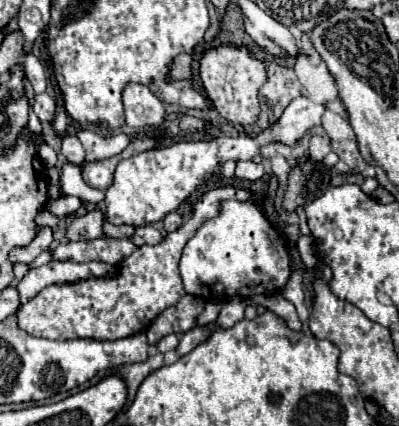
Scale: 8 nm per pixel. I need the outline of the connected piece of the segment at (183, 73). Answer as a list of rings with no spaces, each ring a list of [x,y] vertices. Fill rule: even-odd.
[[[178,54],[176,58],[174,58],[174,62],[172,62],[172,66],[170,66],[170,74],[168,74],[168,78],[166,80],[184,80],[184,78],[190,78],[190,62],[192,62],[192,58],[190,58],[190,54]]]

